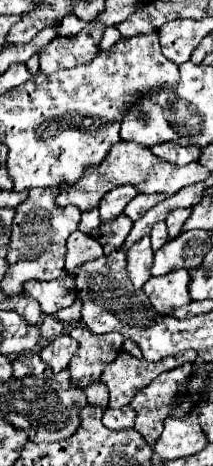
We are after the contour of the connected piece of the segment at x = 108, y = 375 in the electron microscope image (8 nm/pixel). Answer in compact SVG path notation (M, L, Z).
M189 349L181 355L171 355L165 357L157 363L145 361L145 359L137 359L129 353L121 353L113 363L109 363L109 367L105 369L105 375L101 377L101 381L105 383L105 387L109 389L109 407L111 409L119 409L125 407L133 395L149 385L157 375L171 371L183 363L195 361L197 359L197 351Z

